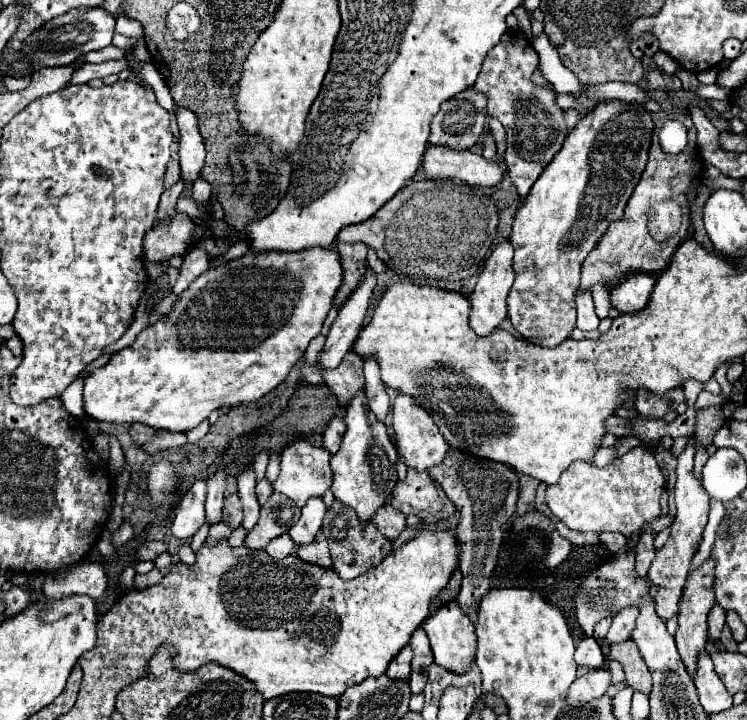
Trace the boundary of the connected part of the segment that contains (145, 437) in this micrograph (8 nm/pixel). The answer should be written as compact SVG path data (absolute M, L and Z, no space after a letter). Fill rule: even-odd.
M133 424L133 426L131 426L131 438L133 438L133 442L139 444L139 446L147 444L155 434L157 434L157 432L155 432L153 428L149 428L149 426L143 426L143 424Z

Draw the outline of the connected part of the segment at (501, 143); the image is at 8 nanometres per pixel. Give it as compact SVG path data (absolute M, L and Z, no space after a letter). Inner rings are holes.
M491 118L489 120L489 130L491 130L491 134L493 134L495 142L497 142L497 154L503 156L505 154L505 128L503 128L503 124L499 120Z

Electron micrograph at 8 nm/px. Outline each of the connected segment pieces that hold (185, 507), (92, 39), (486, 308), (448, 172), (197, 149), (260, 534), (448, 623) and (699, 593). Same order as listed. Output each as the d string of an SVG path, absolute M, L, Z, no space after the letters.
M207 485L191 486L191 490L185 494L183 502L179 504L175 512L175 520L171 526L171 532L179 540L191 540L195 532L205 522L205 502L207 496Z
M73 8L67 14L53 18L43 28L39 28L25 46L25 54L33 58L31 74L43 66L67 66L79 54L109 46L113 38L113 28L115 16L111 16L105 8Z
M505 240L501 242L491 258L487 260L481 276L479 276L479 282L473 290L473 294L469 296L469 302L471 302L471 316L469 316L469 326L473 328L473 332L477 336L489 336L505 318L507 318L507 294L513 286L513 278L515 278L515 272L513 272L513 246Z
M439 146L427 148L423 168L425 168L425 178L457 178L471 186L497 186L505 174L505 166L495 160L485 160L483 156L479 156L471 150L459 152L459 150L451 150L451 148L439 148Z
M177 106L177 124L181 130L179 138L179 158L181 158L181 178L183 184L193 184L199 178L199 172L205 162L203 138L197 130L195 114Z
M273 492L271 500L261 508L261 518L257 526L247 534L245 544L251 550L265 550L269 540L287 534L289 528L295 526L295 522L299 520L299 516L301 516L301 508L295 506L291 498Z
M449 602L445 608L439 608L433 616L429 616L423 622L423 630L429 636L437 666L441 666L453 674L465 674L471 670L471 664L475 660L475 650L477 650L475 626L463 612L459 612L457 602Z
M707 558L699 568L689 572L685 592L683 592L683 600L681 600L681 606L679 606L679 618L677 618L679 626L677 626L677 632L675 632L675 642L677 642L677 650L679 650L679 654L685 662L687 672L691 674L691 678L695 678L699 654L705 652L707 610L711 610L711 606L717 602L715 600L715 590L713 590L713 580L715 580L715 560Z

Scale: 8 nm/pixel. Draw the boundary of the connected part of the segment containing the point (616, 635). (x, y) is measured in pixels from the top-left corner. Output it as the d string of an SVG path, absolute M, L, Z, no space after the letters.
M627 608L627 610L621 610L621 614L617 614L613 618L613 624L605 636L605 640L609 644L617 644L617 642L623 642L629 638L631 630L633 630L633 624L635 624L635 618L637 618L637 612L633 608Z

